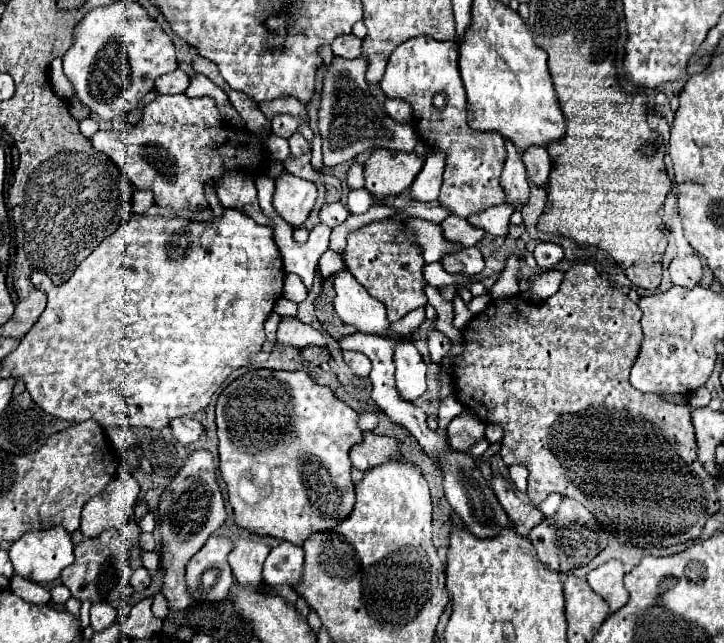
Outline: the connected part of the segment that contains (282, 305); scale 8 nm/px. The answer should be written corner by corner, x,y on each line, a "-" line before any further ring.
282,298
280,302
276,302
276,308
274,308
280,316
296,316
298,314
298,304

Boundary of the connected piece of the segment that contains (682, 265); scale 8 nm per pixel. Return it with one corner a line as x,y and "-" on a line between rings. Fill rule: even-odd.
690,254
686,258
674,258
668,266
668,272
674,284
682,288
694,288
702,278
702,262
696,254

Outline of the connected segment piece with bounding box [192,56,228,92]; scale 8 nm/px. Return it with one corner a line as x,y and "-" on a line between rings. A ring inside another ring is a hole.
196,56
196,58
192,60
192,66
194,66
194,70
196,70
196,72
200,72
200,74
208,76
208,78
210,78
216,86
220,86
224,92
228,90
228,84
226,84
226,82
224,82
224,78
220,76
218,66
216,66
214,62
210,62
210,60
202,58
202,56

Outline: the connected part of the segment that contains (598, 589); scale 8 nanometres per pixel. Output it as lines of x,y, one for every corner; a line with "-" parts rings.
610,560
590,570
586,576
594,592
606,600
606,604
610,606
610,612
620,610
628,602
628,592
622,584
622,578
624,578
624,566
620,560

